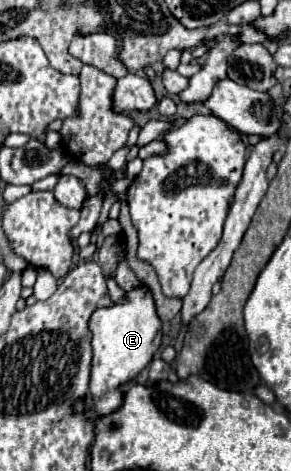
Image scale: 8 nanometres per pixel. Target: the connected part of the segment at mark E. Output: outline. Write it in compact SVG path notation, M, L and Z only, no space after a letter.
M140 282L138 288L126 290L124 302L114 302L112 306L94 310L88 322L88 330L92 332L94 352L90 396L94 400L94 412L104 416L114 412L122 402L118 386L136 378L162 344L162 320L158 318L152 290Z

